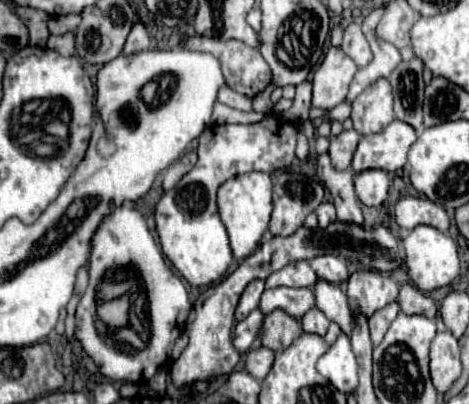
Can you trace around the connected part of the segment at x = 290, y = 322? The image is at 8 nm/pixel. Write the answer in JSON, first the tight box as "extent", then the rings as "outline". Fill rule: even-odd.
{"extent":[262,311,300,351],"outline":[[[272,311],[264,317],[262,325],[262,345],[278,351],[280,347],[286,349],[292,345],[292,341],[300,335],[300,325],[294,317],[286,315],[284,311]]]}

